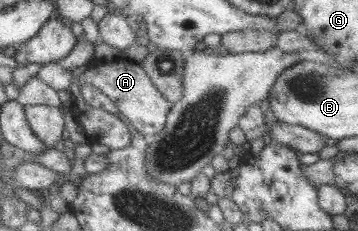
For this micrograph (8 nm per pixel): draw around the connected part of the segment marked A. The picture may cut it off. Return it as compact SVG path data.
M116 60L114 62L105 62L98 67L86 69L84 73L74 78L70 92L73 97L78 98L78 110L86 112L88 102L83 95L83 86L85 84L93 84L102 92L105 92L116 104L118 111L124 115L127 120L147 138L156 136L167 125L167 118L173 104L158 90L158 87L153 83L153 79L146 72L145 67L140 63L132 60L124 62Z

